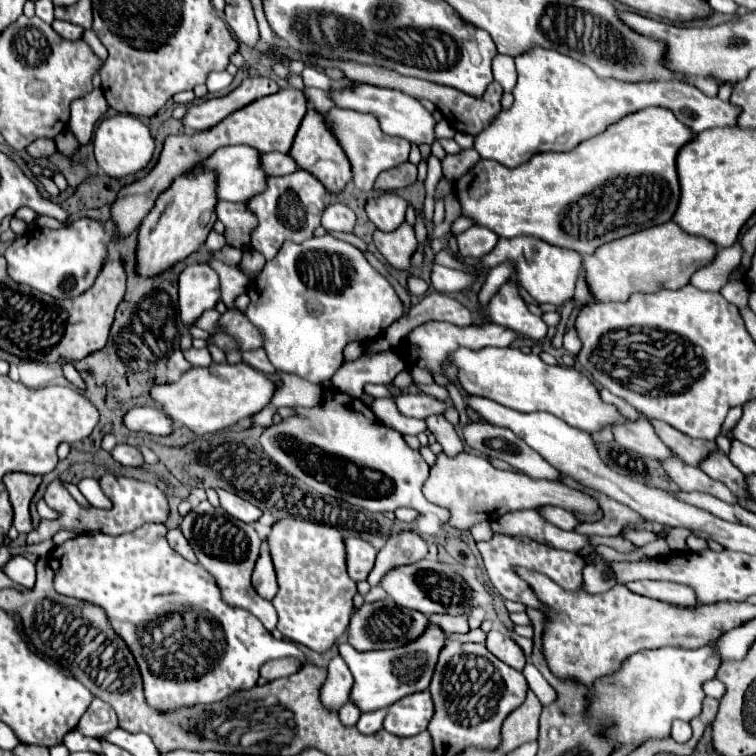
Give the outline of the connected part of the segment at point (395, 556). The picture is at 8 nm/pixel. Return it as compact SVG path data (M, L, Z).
M402 530L394 536L390 536L386 546L378 552L376 566L368 574L368 584L378 586L384 572L388 572L396 566L402 566L402 564L414 564L414 562L422 560L426 554L428 554L428 546L416 532Z

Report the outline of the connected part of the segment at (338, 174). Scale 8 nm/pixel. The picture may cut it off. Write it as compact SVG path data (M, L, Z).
M312 108L306 112L306 116L304 116L304 120L300 124L300 130L298 130L296 140L292 144L292 150L290 150L290 156L298 162L300 168L314 174L330 192L342 190L352 180L350 160L344 154L344 150L340 148L336 136L332 136L332 130L330 130L330 126L326 122L326 116L312 110Z

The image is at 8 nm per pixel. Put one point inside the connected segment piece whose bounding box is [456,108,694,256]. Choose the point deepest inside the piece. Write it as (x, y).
(604, 189)

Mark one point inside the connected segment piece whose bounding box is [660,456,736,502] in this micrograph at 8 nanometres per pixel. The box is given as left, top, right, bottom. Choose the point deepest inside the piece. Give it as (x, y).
(688, 478)

